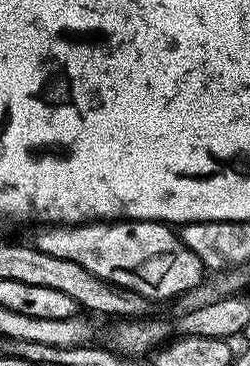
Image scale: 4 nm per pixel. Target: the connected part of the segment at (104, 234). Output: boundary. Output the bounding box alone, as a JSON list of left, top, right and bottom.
[38,221,206,296]

